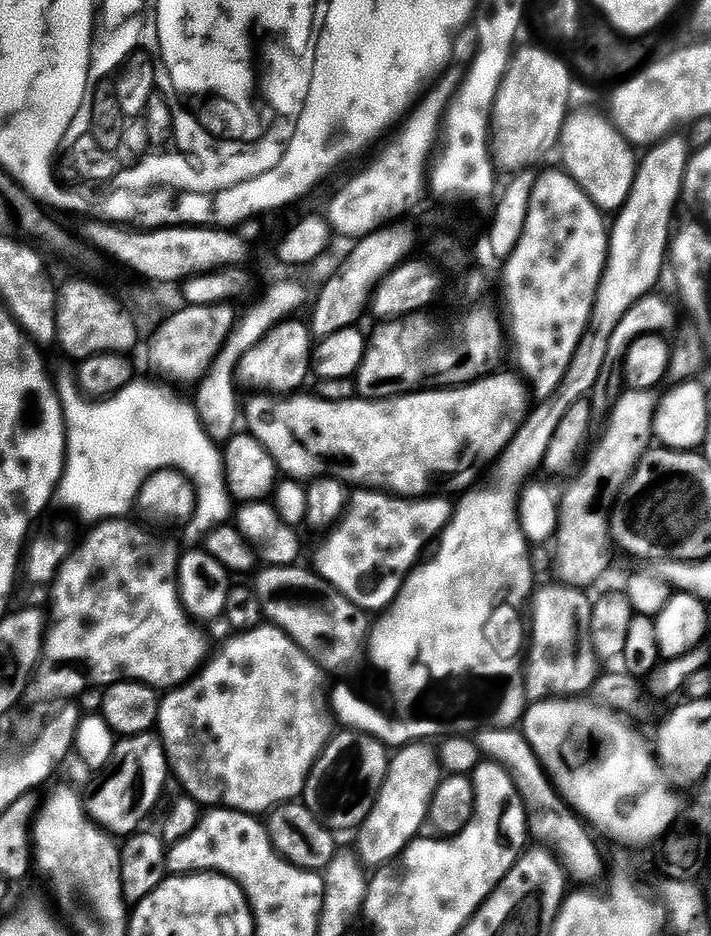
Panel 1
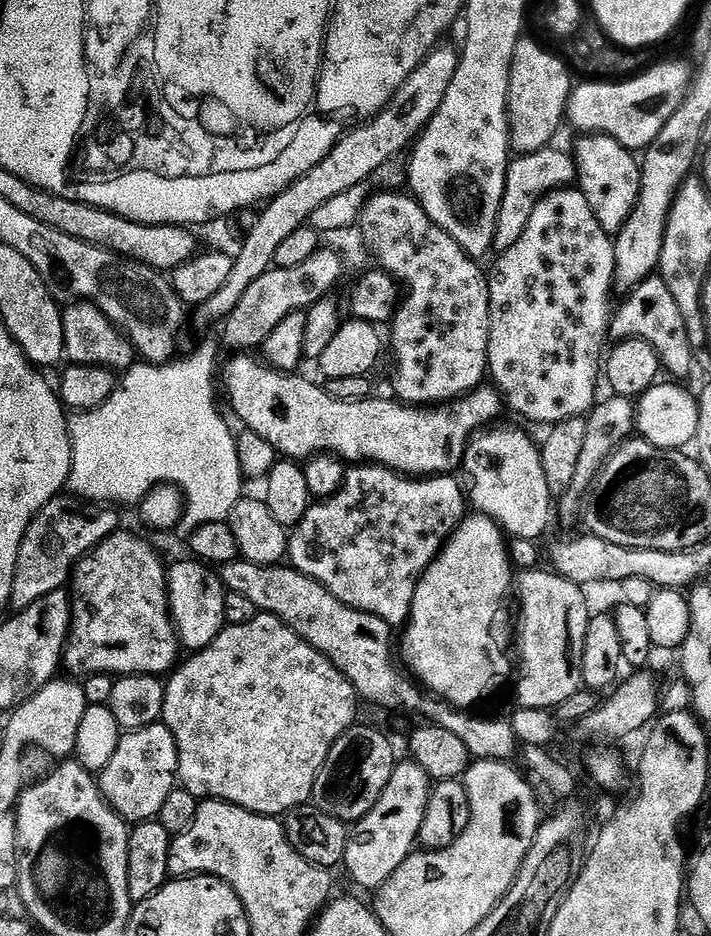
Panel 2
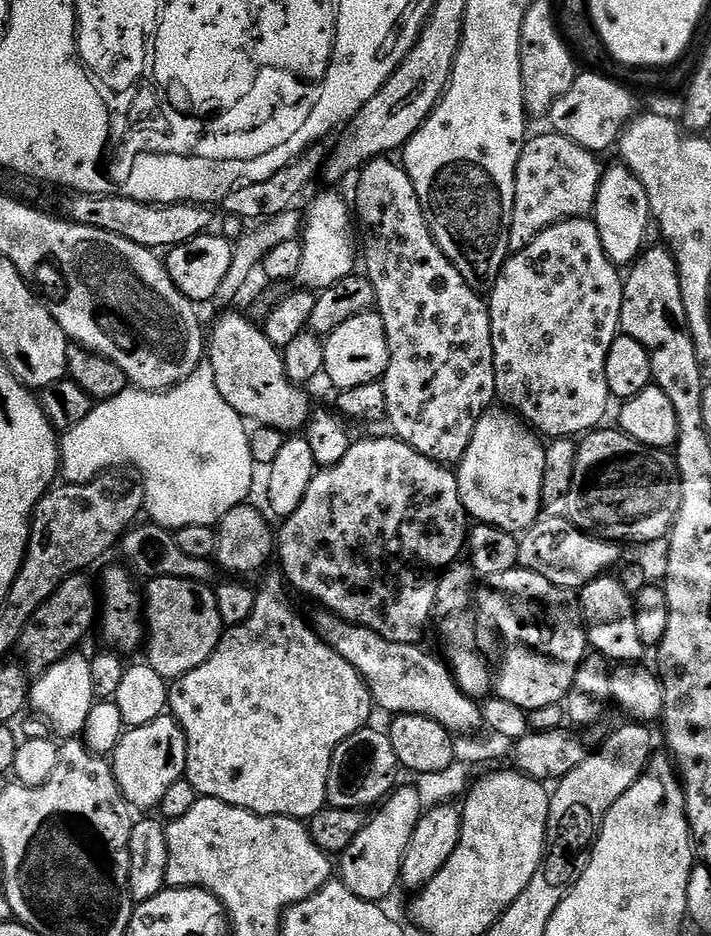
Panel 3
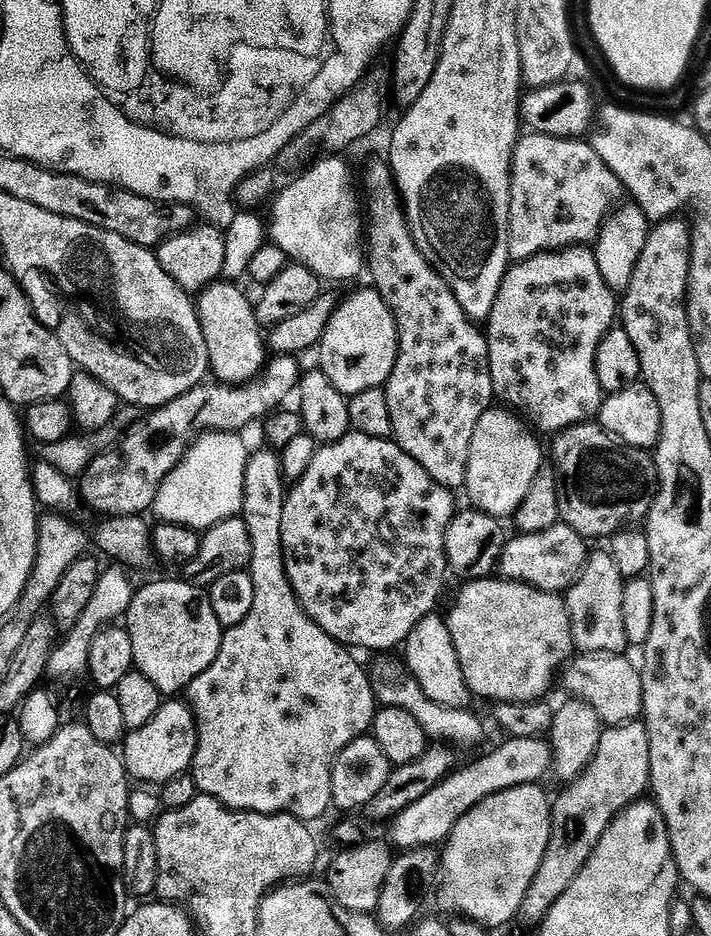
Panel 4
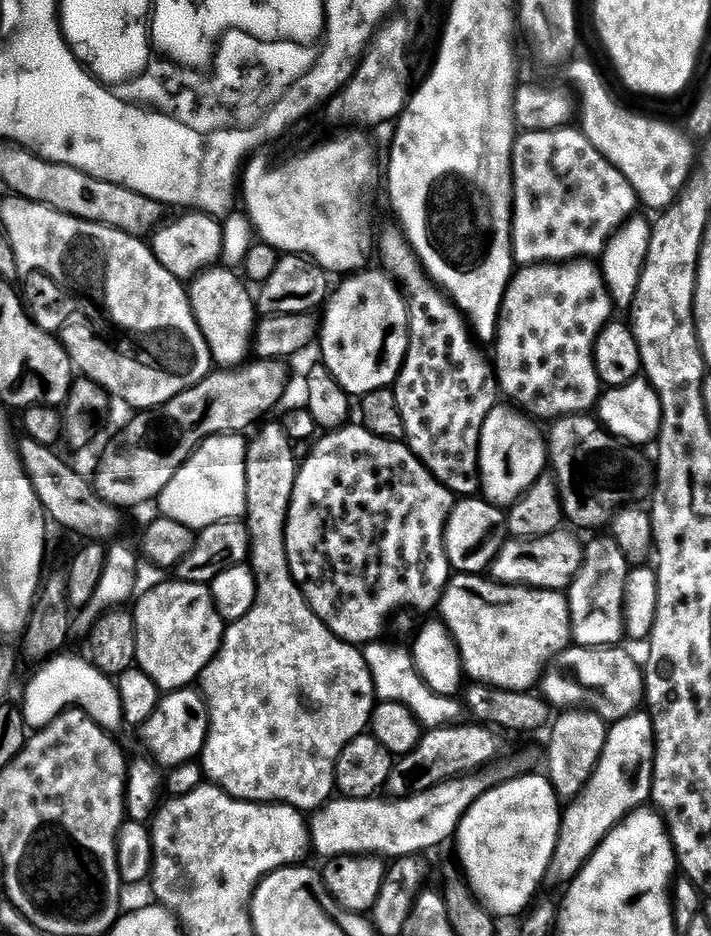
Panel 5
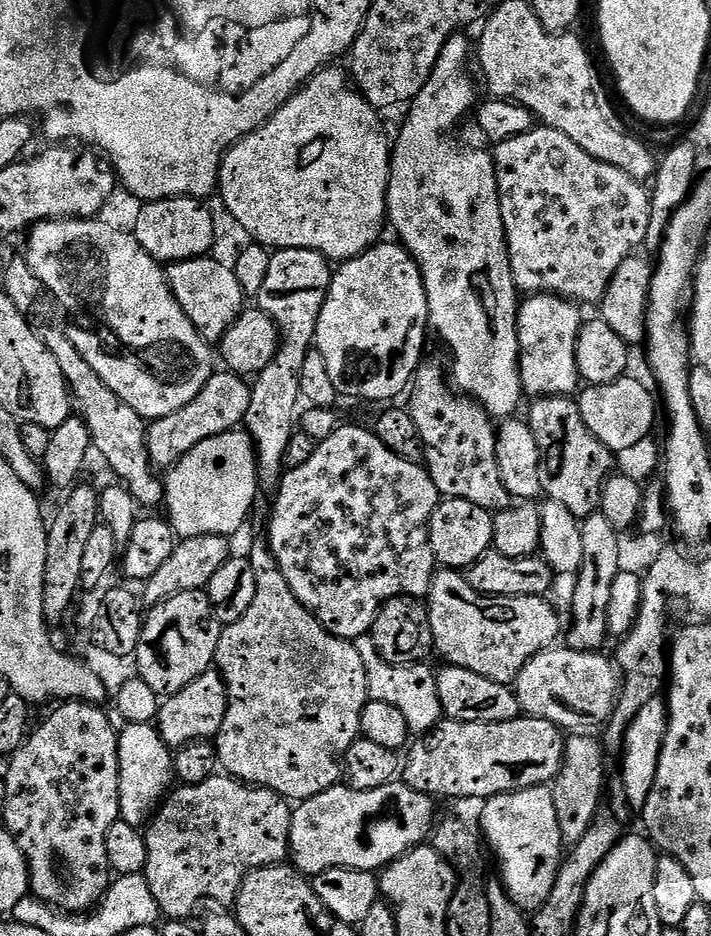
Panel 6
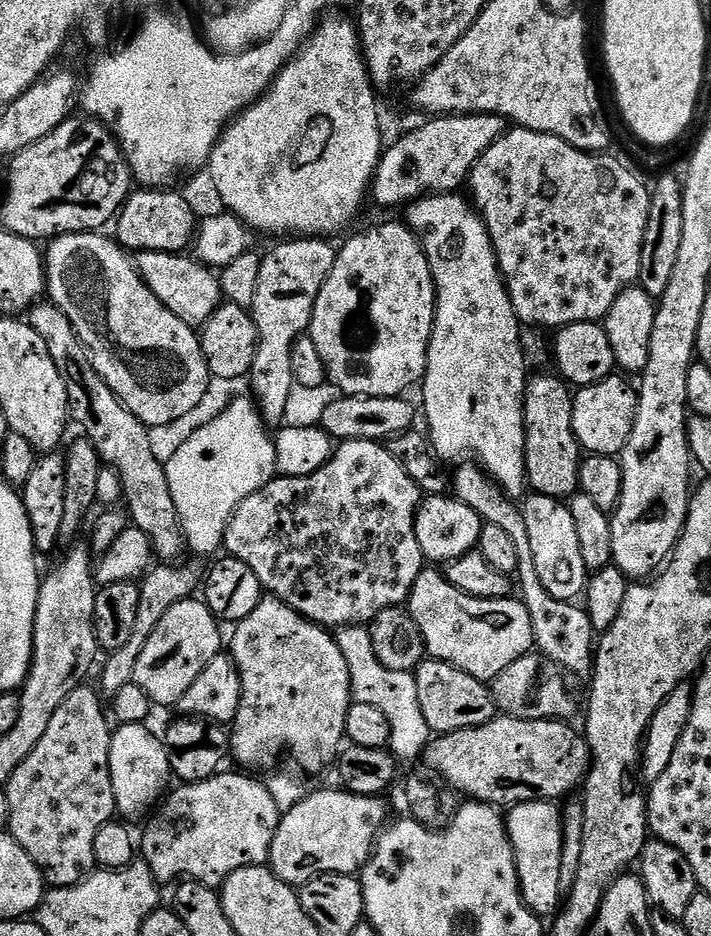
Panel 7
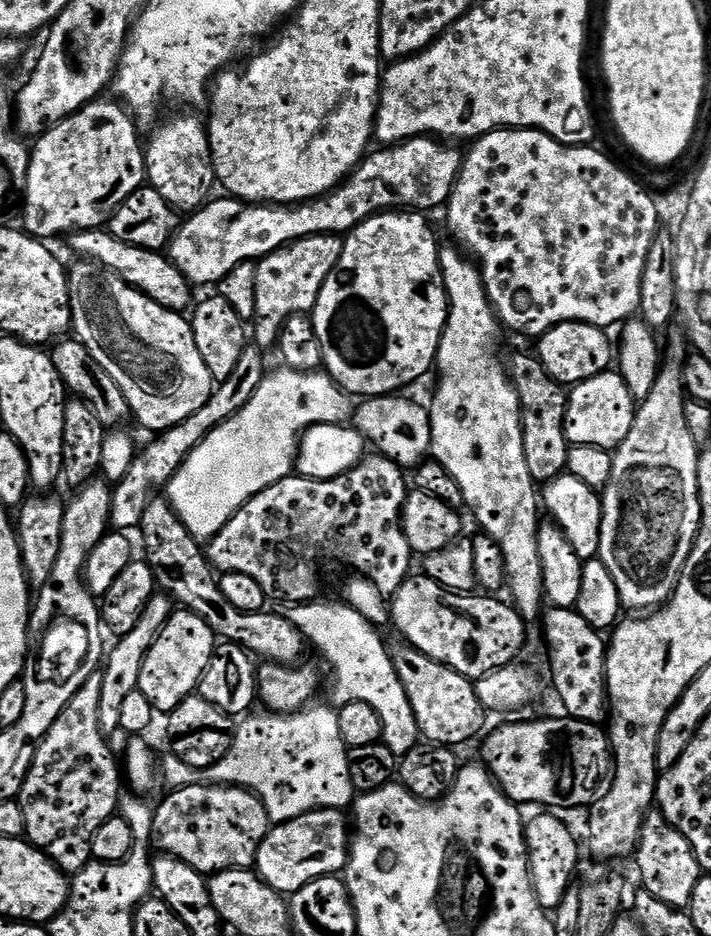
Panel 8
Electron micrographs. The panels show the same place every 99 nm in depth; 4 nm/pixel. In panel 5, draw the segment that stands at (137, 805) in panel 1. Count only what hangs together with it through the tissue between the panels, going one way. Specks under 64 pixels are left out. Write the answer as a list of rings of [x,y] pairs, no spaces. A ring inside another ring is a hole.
[[[189,686],[161,695],[154,714],[139,725],[138,732],[148,747],[147,755],[161,769],[169,770],[193,763],[203,752],[208,737],[208,703],[204,700],[203,692]]]

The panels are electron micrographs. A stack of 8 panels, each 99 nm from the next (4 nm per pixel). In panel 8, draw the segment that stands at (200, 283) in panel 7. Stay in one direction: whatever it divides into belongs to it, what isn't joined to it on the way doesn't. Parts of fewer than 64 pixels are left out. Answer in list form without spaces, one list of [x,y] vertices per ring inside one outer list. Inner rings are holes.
[[[95,228],[74,231],[71,233],[70,239],[72,239],[72,248],[77,252],[75,254],[77,257],[101,264],[102,267],[118,274],[118,278],[122,278],[130,287],[137,288],[142,294],[146,294],[151,300],[158,302],[158,306],[181,314],[187,313],[193,307],[193,285],[188,283],[182,270],[178,270],[178,266],[174,266],[163,251],[135,248],[114,238],[111,231]]]

